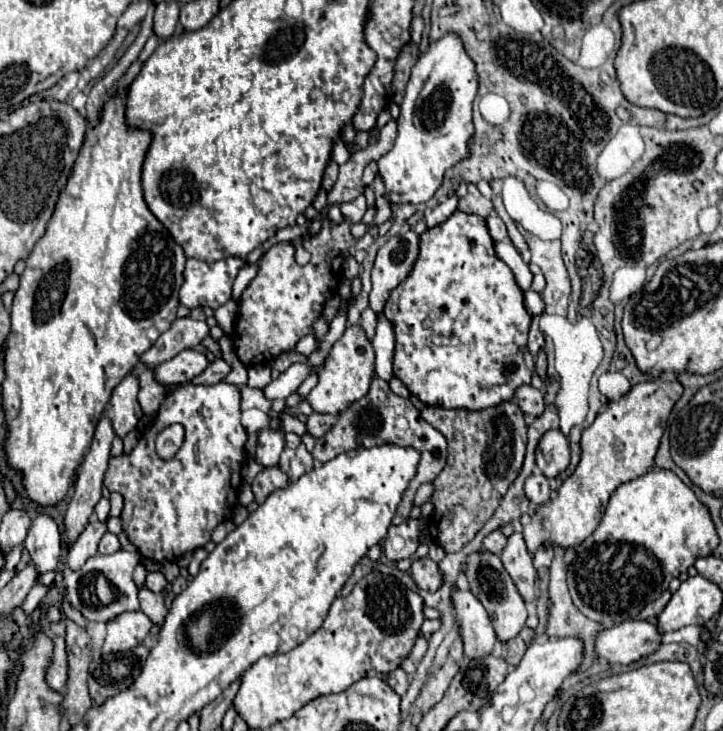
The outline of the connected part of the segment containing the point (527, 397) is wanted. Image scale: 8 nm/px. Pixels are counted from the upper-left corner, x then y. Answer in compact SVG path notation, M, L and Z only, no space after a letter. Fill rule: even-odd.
M521 386L515 392L515 402L521 408L521 412L531 418L537 418L537 414L545 410L545 394L533 386Z

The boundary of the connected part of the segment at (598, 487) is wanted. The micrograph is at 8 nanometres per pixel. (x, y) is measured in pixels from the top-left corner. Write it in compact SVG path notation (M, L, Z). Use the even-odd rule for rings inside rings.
M647 380L635 384L625 396L621 396L617 402L609 402L607 408L597 414L595 422L581 434L581 460L575 472L561 484L557 498L537 508L531 522L523 526L525 540L531 540L527 542L531 552L536 552L545 542L571 548L593 534L603 518L613 490L623 482L639 478L651 470L667 418L681 394L683 386L677 380ZM613 442L621 442L623 450L615 450ZM551 516L555 516L555 520Z

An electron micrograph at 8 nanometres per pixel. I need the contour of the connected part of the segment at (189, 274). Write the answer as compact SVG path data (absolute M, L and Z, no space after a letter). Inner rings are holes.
M223 258L219 262L187 260L185 284L179 292L179 302L187 308L213 308L217 310L231 298L235 276L245 266L241 258Z

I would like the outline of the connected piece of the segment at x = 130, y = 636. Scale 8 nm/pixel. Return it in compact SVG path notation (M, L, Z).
M125 612L107 624L107 638L103 644L103 654L125 652L141 644L149 634L153 622L141 612Z

